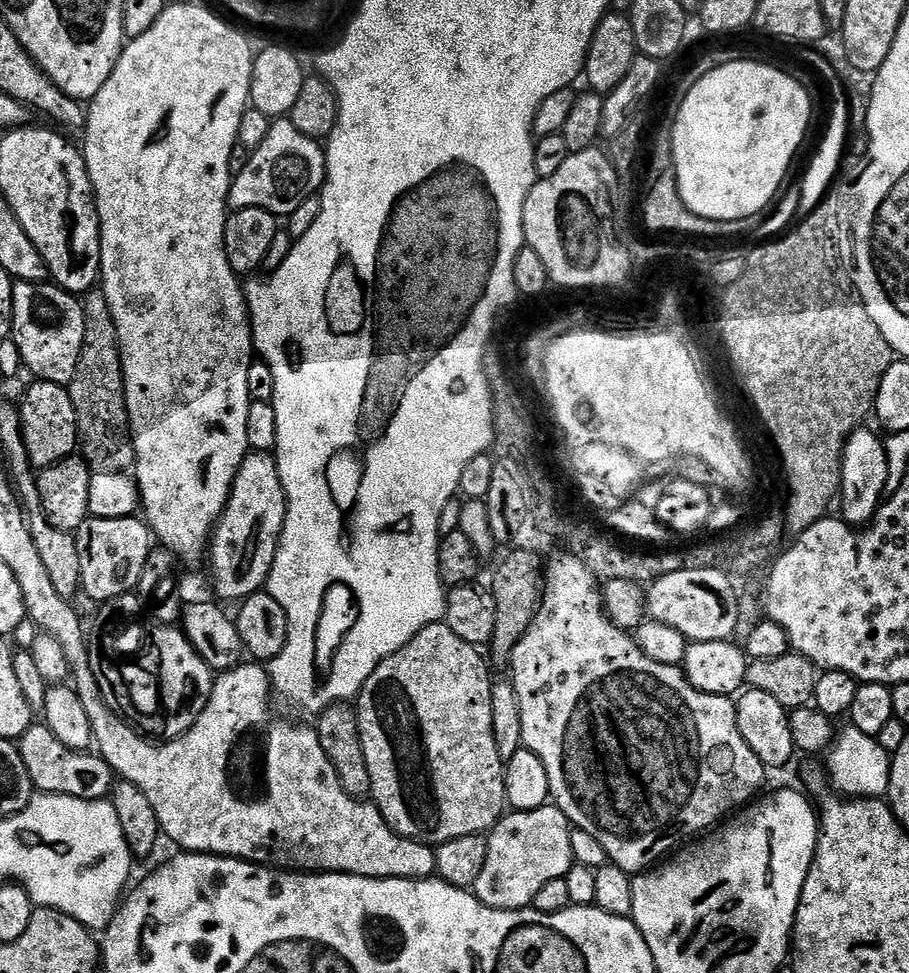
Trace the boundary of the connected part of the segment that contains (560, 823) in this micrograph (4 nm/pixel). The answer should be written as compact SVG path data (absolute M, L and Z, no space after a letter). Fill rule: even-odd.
M555 806L529 812L509 811L496 821L486 839L488 849L482 874L478 874L474 885L474 895L491 908L527 909L538 890L555 879L565 879L574 865L570 825L562 810Z

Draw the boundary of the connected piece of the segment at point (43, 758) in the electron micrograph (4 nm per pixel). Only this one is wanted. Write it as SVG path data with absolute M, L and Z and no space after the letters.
M43 722L33 723L20 737L17 748L37 793L73 796L83 800L102 800L112 791L112 767L100 755L91 751L68 749L58 738L52 736L51 730Z

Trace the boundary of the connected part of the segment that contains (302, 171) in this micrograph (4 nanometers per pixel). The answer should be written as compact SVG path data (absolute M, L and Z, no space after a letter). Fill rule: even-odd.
M288 118L273 119L265 141L250 152L240 173L235 173L228 189L229 209L261 208L277 217L297 211L312 184L323 185L324 148L313 137L298 131Z

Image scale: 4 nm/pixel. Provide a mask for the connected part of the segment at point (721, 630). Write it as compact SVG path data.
M678 570L675 574L666 574L646 588L646 612L651 619L673 628L682 634L685 640L698 643L728 640L739 627L739 595L732 585L731 577L718 570Z

